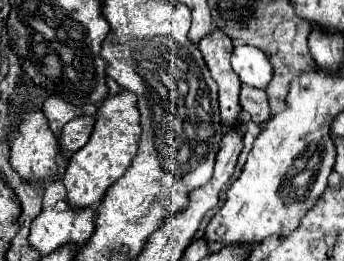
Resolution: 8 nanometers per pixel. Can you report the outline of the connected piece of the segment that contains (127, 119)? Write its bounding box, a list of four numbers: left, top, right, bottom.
[62,90,140,208]

